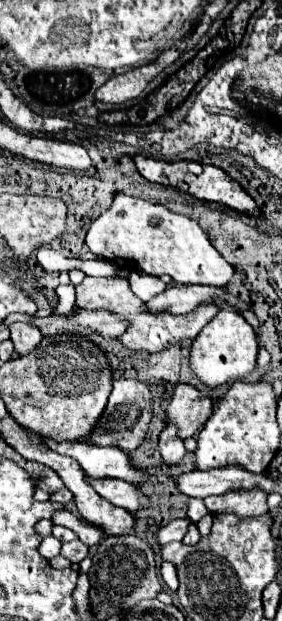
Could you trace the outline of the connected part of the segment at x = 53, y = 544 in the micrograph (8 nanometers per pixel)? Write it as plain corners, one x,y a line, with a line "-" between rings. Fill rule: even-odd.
46,537
40,545
40,553
46,557
46,559
52,559
56,555
60,555
60,547
62,543
56,539
56,537

